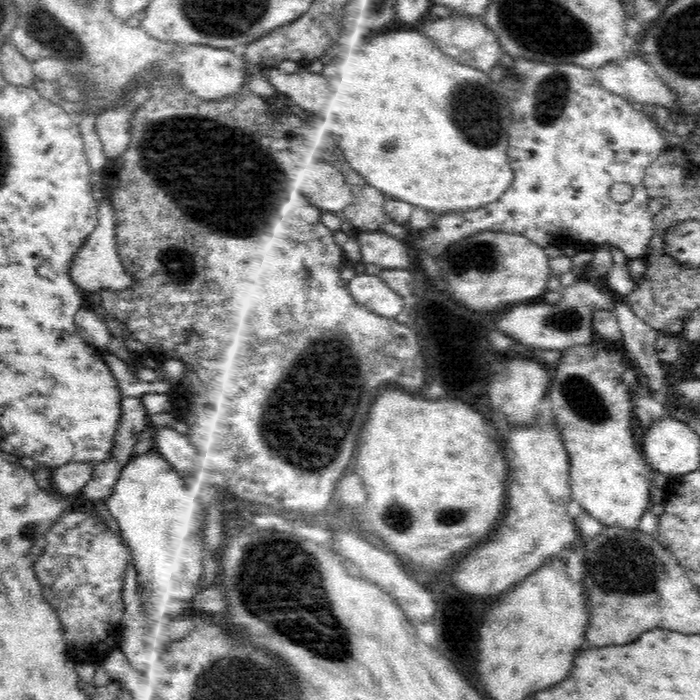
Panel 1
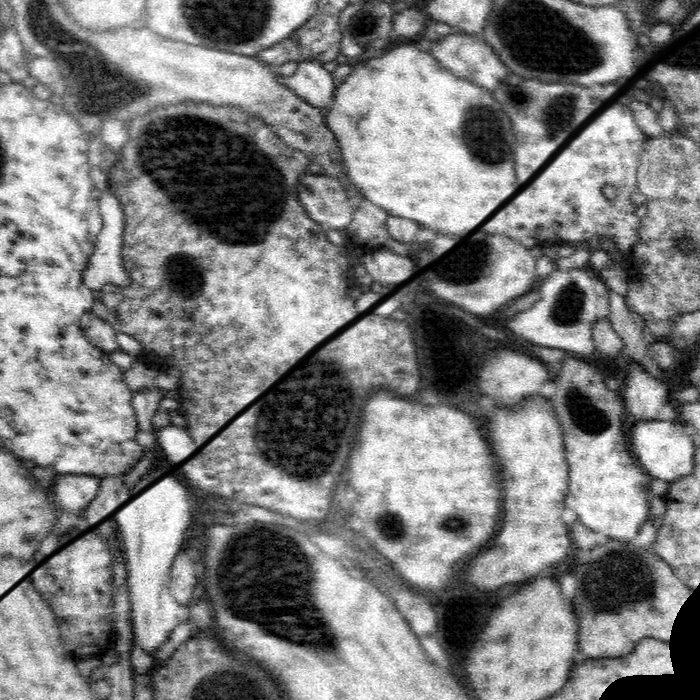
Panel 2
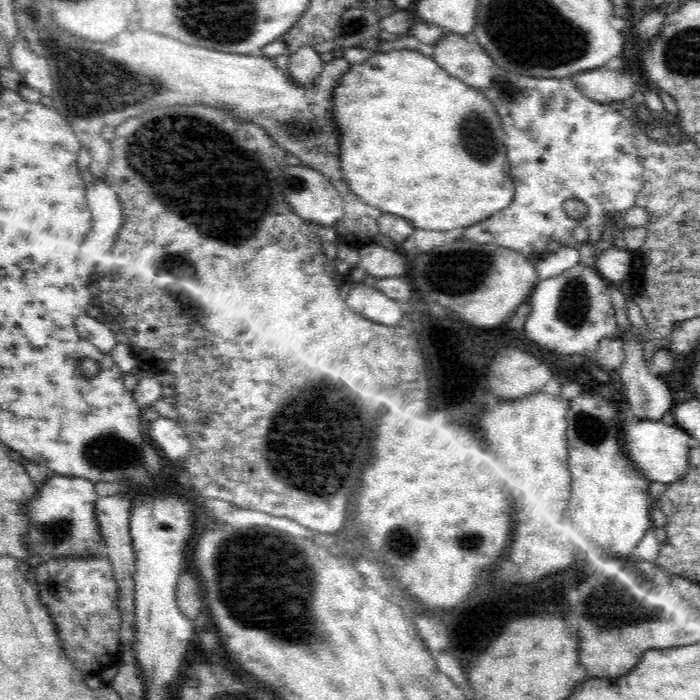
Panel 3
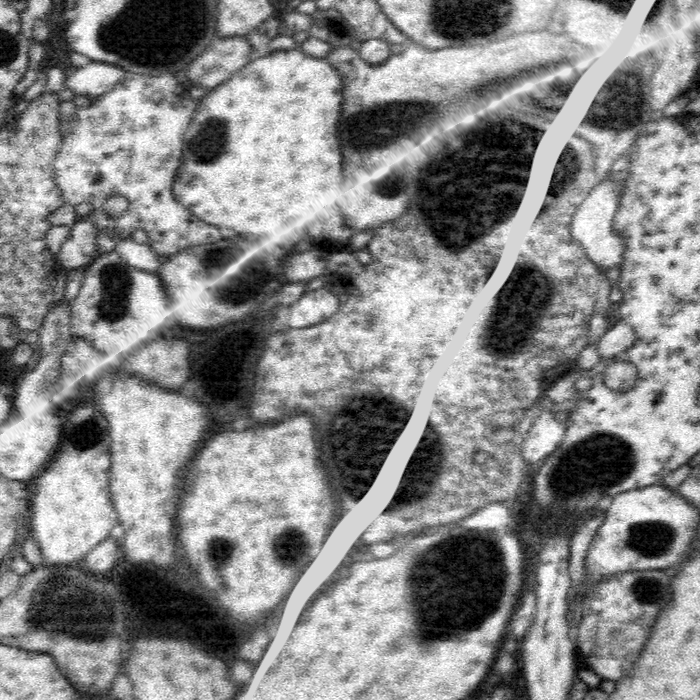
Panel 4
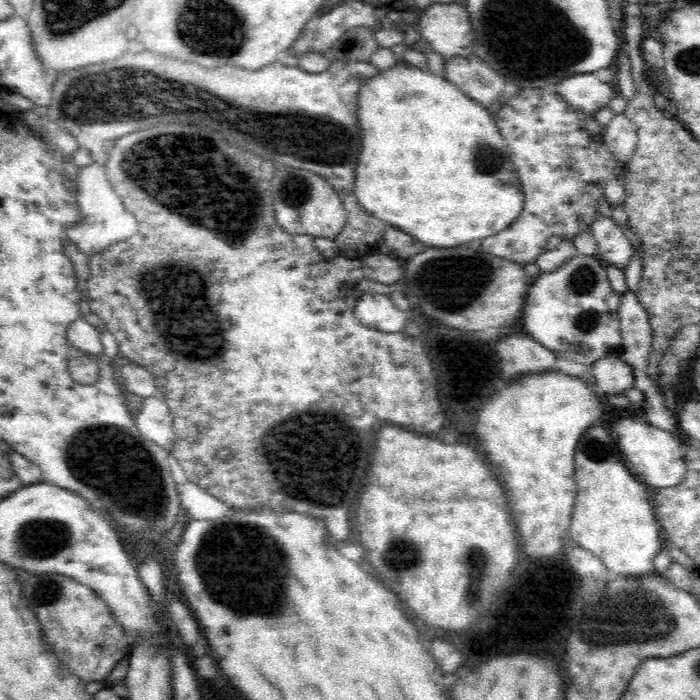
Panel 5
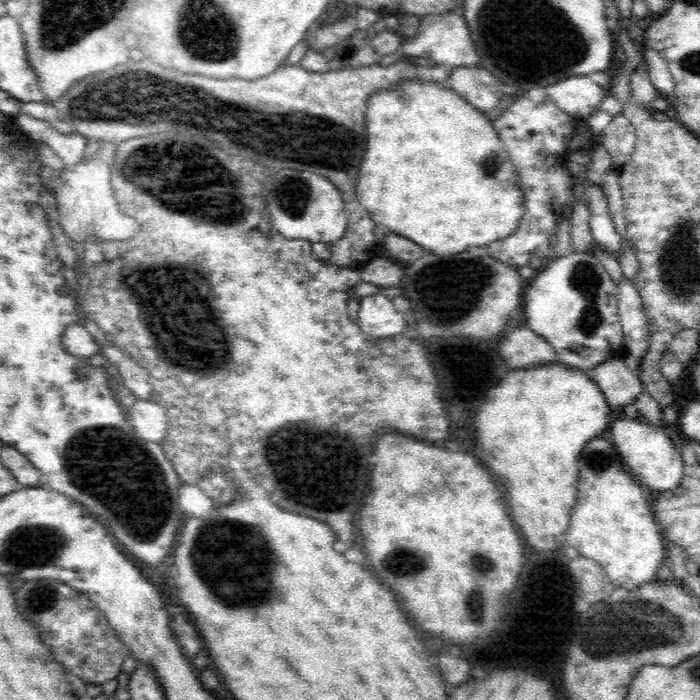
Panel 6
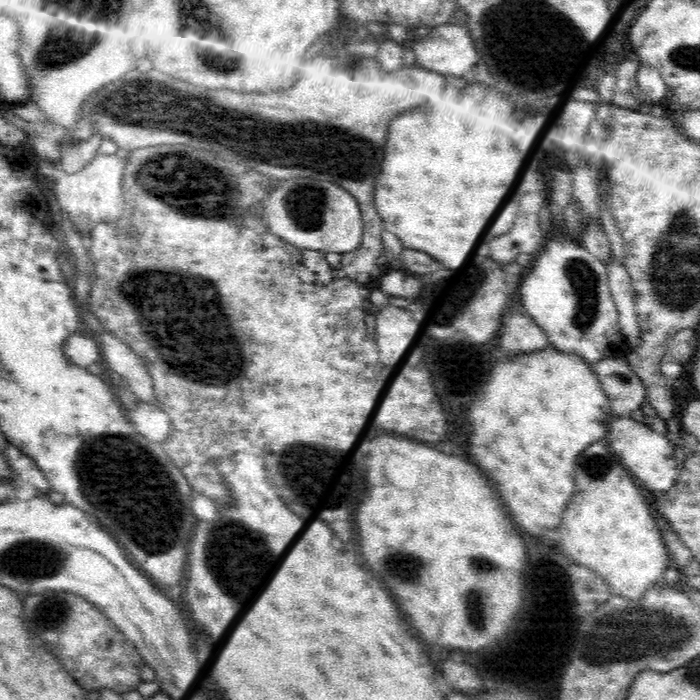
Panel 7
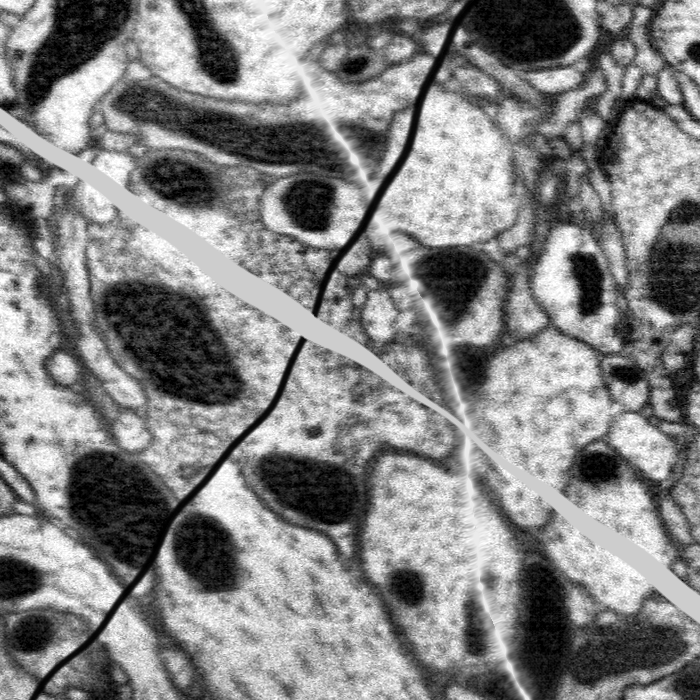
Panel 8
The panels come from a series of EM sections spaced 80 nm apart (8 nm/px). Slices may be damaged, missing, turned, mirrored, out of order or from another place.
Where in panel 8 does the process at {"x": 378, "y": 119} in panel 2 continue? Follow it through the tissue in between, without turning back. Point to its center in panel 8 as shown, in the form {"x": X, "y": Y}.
{"x": 431, "y": 163}

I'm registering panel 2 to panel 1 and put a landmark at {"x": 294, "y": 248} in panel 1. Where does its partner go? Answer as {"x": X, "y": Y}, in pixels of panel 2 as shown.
{"x": 299, "y": 261}

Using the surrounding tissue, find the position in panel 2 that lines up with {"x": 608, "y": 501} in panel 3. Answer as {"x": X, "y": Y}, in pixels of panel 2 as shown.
{"x": 608, "y": 500}

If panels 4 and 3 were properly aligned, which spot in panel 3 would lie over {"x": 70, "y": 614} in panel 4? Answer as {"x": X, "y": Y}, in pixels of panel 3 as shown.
{"x": 626, "y": 615}

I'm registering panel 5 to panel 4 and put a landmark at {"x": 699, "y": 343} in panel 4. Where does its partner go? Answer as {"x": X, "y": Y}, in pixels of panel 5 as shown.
{"x": 5, "y": 336}

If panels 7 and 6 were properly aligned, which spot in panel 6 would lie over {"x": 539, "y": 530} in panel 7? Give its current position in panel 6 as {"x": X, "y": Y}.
{"x": 542, "y": 534}

